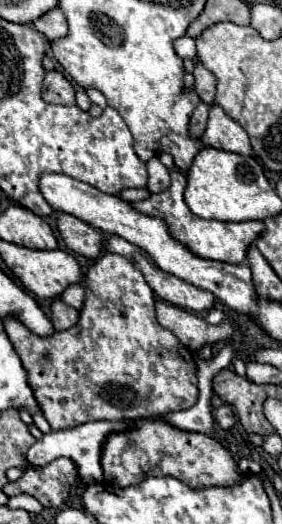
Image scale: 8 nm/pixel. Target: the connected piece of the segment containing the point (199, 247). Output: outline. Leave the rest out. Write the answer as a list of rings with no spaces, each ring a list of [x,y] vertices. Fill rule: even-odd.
[[[171,171],[171,187],[167,191],[155,193],[145,201],[133,203],[133,207],[145,215],[155,215],[167,221],[171,235],[183,241],[195,255],[205,257],[205,259],[215,259],[215,261],[225,261],[225,263],[243,263],[247,257],[249,245],[265,231],[263,221],[243,221],[243,223],[221,223],[221,221],[207,221],[191,213],[183,199],[187,179],[179,171]]]

